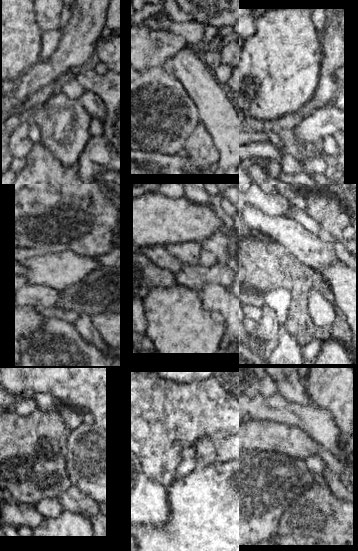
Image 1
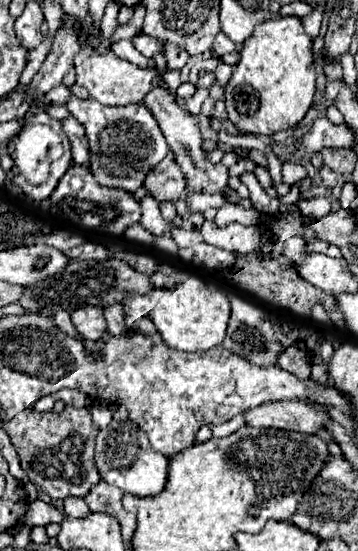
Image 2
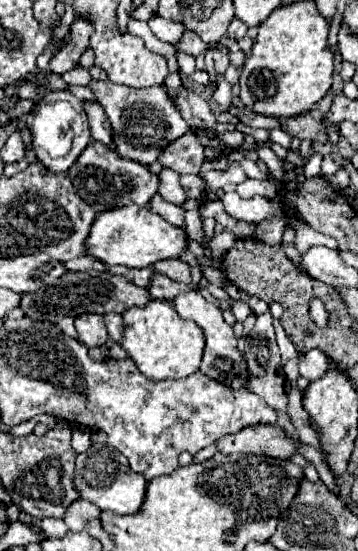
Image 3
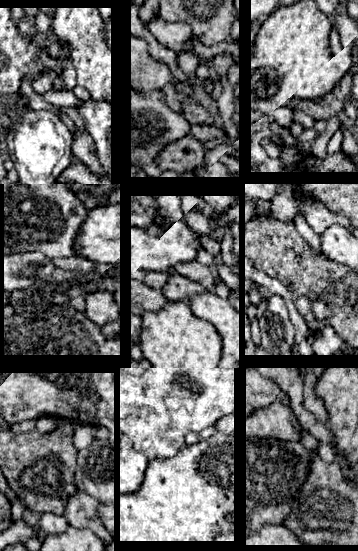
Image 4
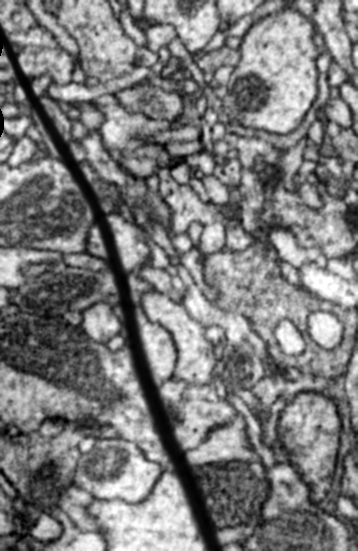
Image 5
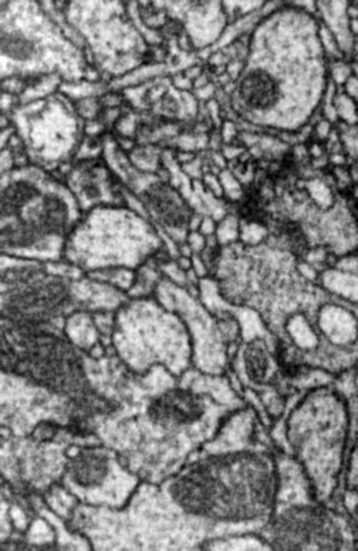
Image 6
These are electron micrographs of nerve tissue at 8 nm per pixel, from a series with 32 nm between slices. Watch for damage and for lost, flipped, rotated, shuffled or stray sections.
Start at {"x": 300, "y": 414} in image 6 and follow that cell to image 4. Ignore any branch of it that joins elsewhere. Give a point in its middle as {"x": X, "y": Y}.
{"x": 346, "y": 390}

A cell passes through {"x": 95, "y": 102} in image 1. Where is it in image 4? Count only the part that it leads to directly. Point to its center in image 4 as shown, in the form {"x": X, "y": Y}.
{"x": 84, "y": 145}

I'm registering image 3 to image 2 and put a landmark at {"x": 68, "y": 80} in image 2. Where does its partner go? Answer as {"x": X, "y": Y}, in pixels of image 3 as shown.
{"x": 86, "y": 60}

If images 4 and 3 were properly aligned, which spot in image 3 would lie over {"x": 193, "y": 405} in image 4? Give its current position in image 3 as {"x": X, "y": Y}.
{"x": 190, "y": 425}

